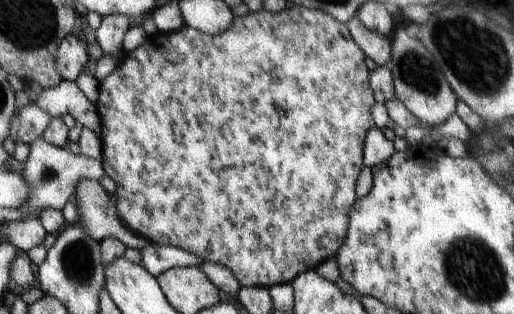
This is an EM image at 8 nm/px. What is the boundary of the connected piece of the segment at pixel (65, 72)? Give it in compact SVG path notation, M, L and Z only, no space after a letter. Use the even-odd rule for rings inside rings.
M70 33L58 45L55 56L55 67L62 81L75 82L80 73L84 73L84 66L88 62L86 52L87 42L82 42L76 35Z

